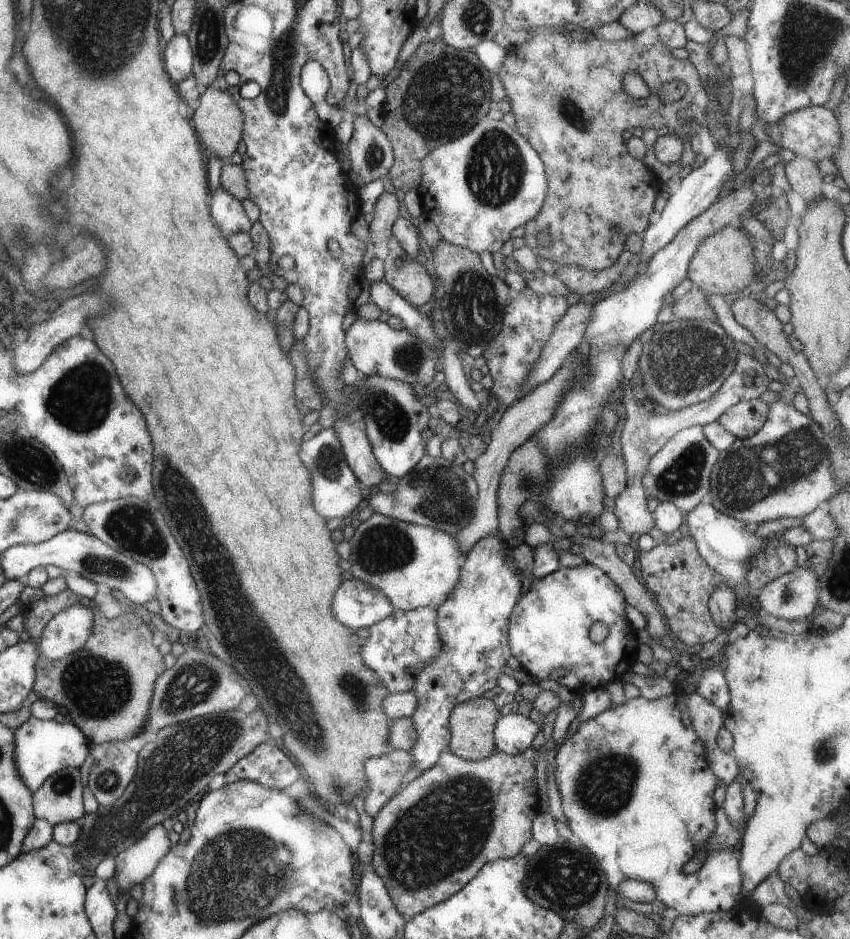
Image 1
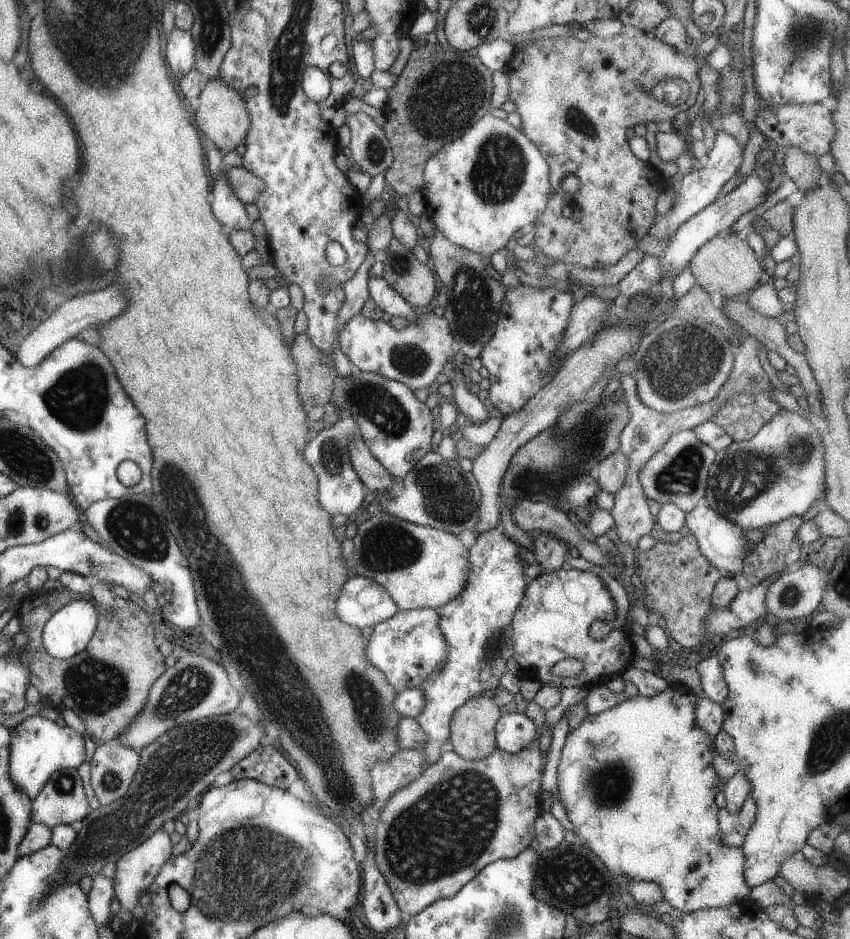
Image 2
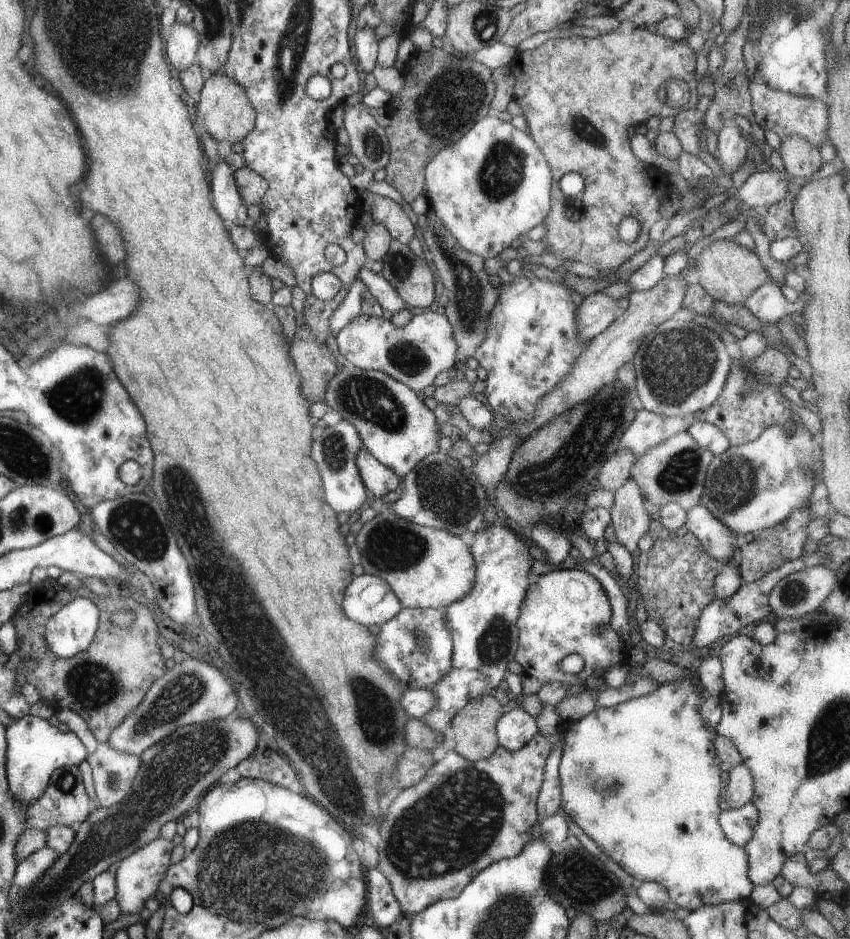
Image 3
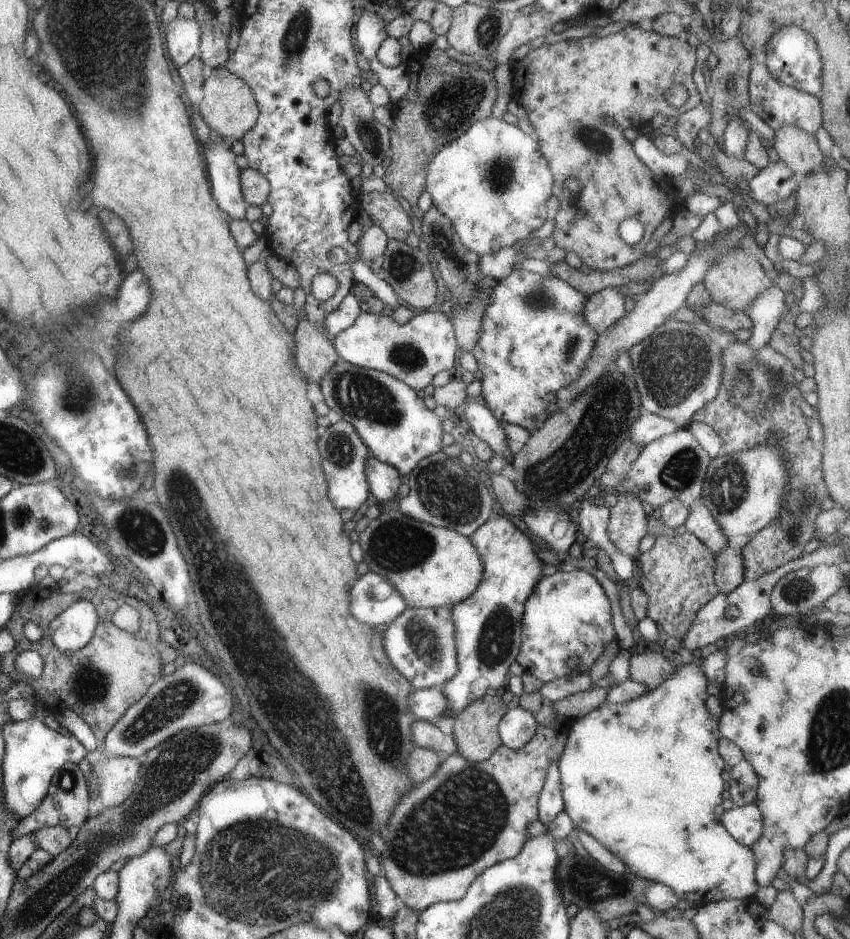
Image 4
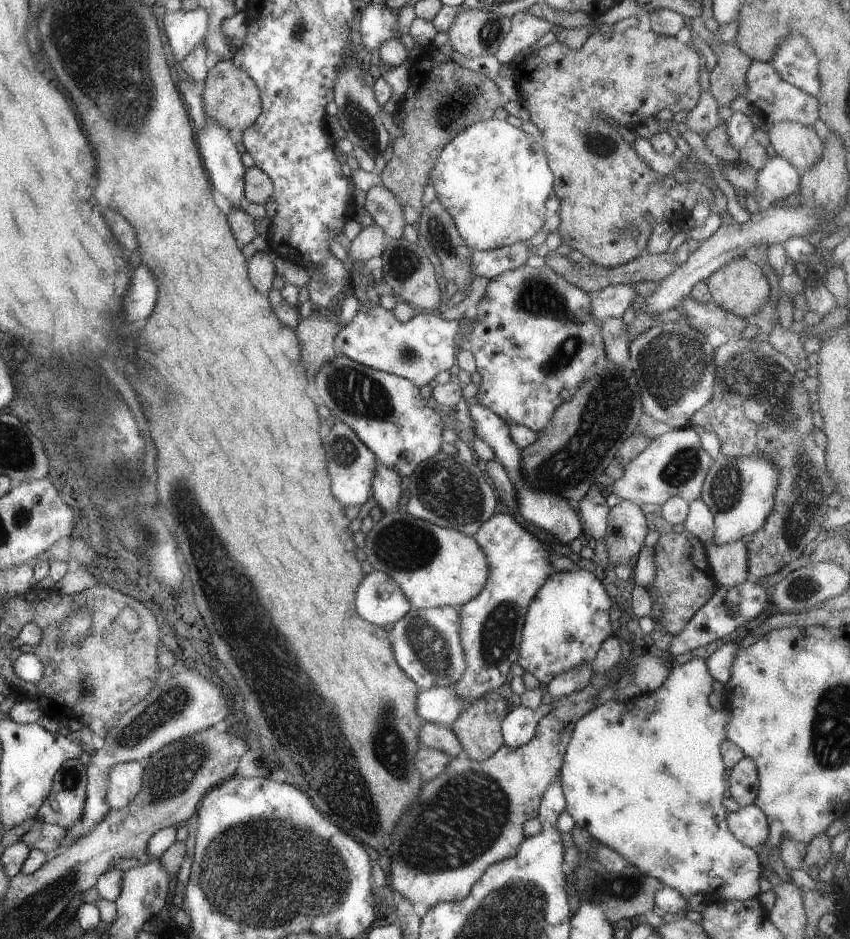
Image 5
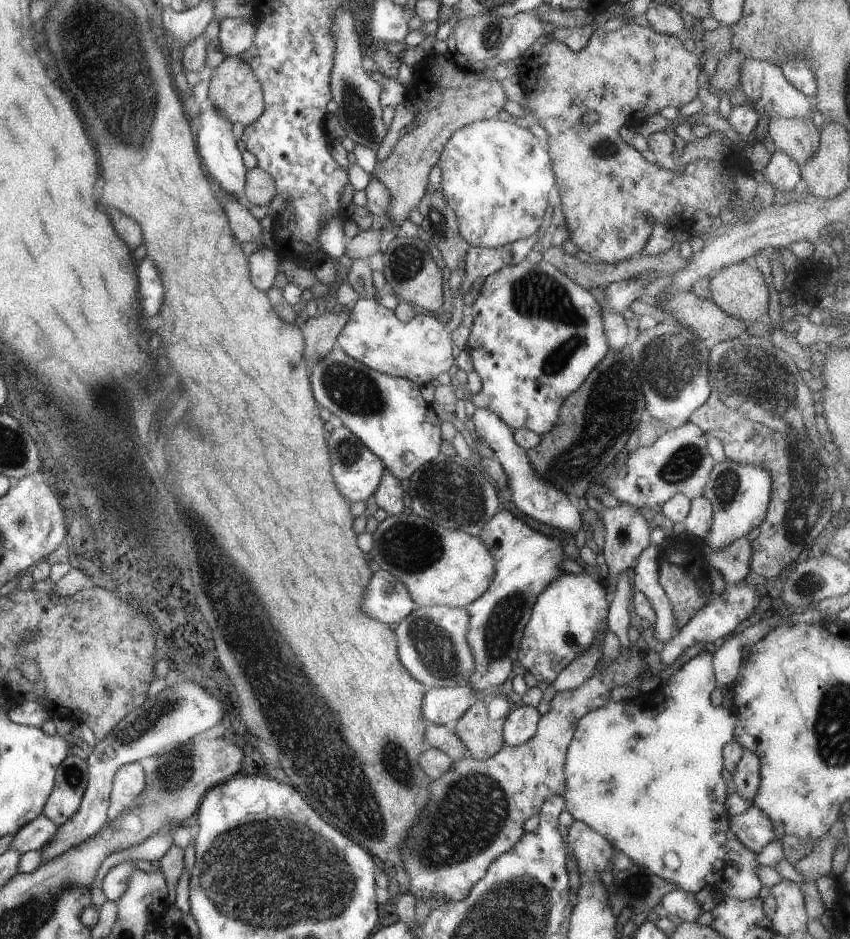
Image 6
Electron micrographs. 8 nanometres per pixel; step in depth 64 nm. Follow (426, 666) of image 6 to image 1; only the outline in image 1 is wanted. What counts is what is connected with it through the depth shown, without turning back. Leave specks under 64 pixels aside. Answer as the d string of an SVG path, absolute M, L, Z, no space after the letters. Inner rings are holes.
M417 607L410 611L394 609L368 630L369 636L362 641L360 657L389 693L411 690L416 674L440 653L436 609L432 607Z

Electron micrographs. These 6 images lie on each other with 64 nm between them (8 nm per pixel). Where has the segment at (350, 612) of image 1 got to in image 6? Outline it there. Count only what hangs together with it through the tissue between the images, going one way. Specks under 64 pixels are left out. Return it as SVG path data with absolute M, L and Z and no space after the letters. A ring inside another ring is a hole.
M384 570L371 575L363 596L363 612L380 623L398 624L418 606L411 600L406 586Z

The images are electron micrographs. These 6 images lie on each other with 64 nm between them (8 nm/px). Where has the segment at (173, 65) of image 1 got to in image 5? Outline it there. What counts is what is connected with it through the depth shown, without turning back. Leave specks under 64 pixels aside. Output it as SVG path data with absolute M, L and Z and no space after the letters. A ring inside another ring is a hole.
M197 6L190 11L167 11L163 17L163 26L167 44L178 64L197 42L202 41L207 27L207 14Z

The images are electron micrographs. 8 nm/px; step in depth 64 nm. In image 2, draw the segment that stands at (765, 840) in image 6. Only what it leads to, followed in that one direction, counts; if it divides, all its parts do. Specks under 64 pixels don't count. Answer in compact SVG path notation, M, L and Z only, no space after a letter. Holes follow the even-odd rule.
M747 795L737 814L729 814L725 808L717 810L717 828L723 846L741 847L745 834L755 818L755 810L755 801L750 795Z

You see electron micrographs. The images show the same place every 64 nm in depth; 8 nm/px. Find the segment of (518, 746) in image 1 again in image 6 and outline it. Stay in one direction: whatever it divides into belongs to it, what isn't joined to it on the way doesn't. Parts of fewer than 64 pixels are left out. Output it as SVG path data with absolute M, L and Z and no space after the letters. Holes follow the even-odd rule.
M523 704L520 708L513 707L502 724L505 746L516 747L529 740L535 734L539 717L535 707Z

